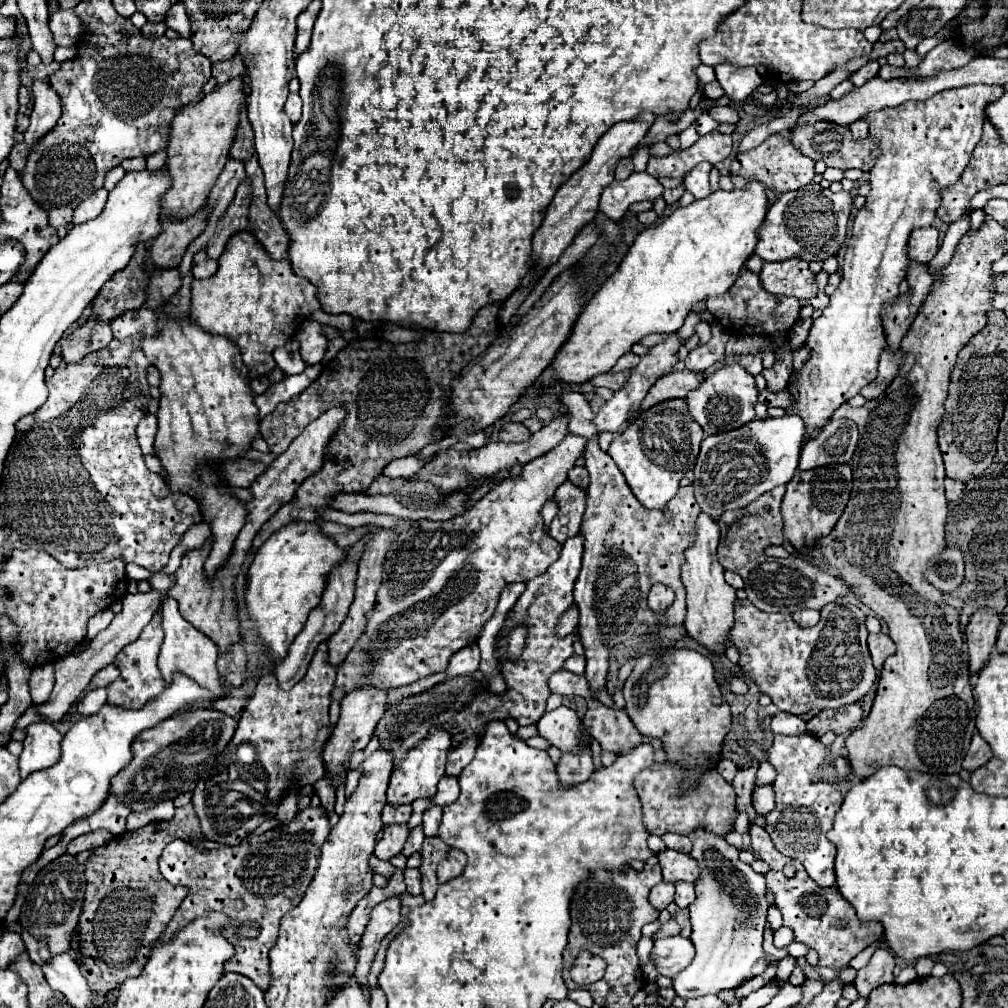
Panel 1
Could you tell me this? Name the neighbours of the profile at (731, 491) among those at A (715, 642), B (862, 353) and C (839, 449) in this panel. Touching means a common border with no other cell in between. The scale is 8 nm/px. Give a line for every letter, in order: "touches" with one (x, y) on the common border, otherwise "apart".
A: touches (710, 516)
B: touches (802, 420)
C: touches (799, 455)

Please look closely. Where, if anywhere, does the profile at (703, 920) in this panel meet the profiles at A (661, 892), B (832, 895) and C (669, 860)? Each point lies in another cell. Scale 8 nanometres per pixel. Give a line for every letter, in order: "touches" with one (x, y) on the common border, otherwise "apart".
A: apart
B: touches (765, 880)
C: touches (698, 867)

